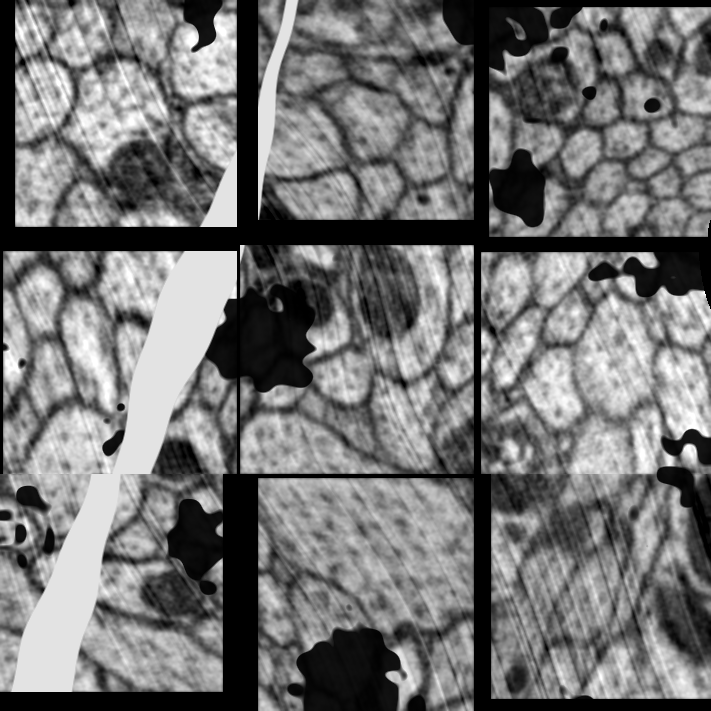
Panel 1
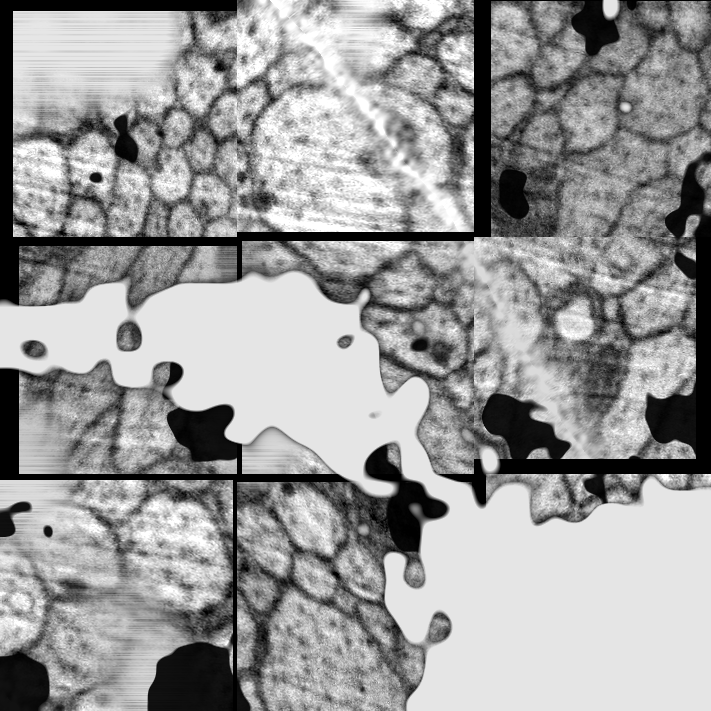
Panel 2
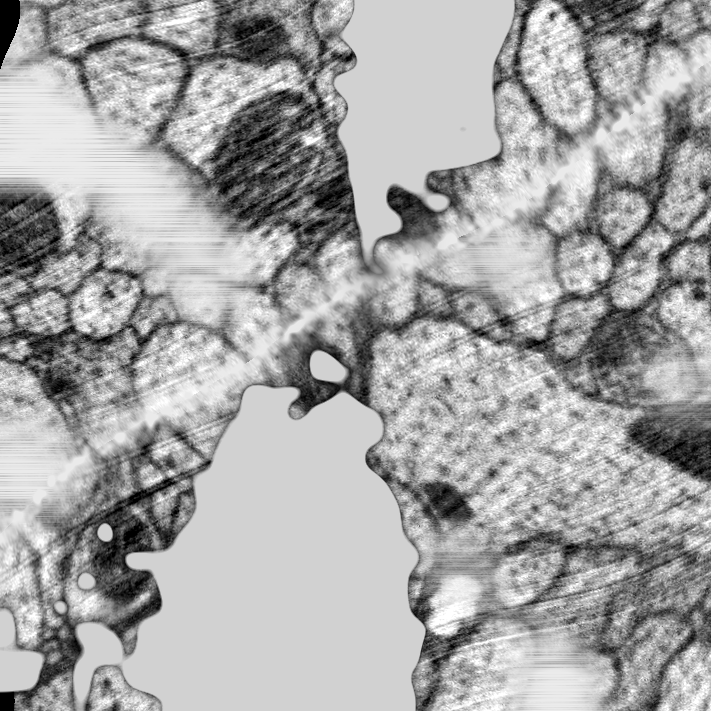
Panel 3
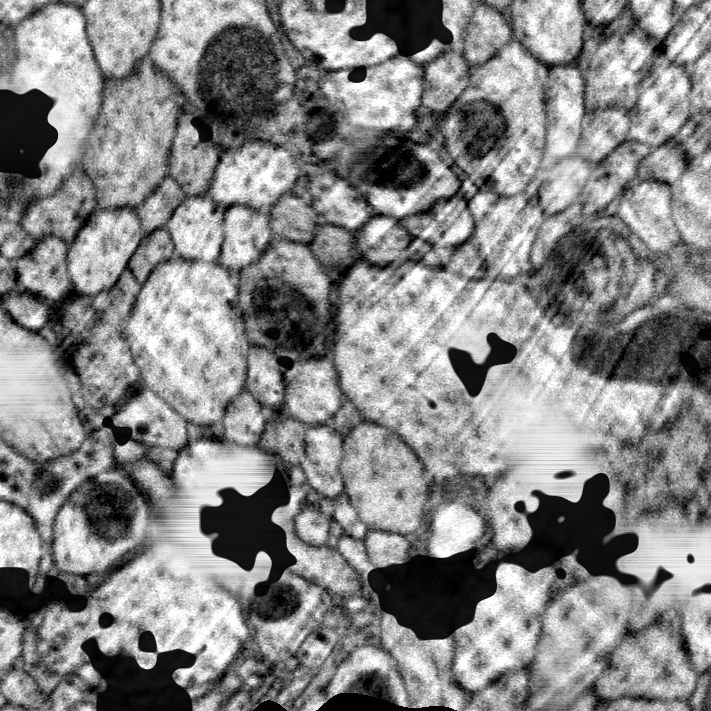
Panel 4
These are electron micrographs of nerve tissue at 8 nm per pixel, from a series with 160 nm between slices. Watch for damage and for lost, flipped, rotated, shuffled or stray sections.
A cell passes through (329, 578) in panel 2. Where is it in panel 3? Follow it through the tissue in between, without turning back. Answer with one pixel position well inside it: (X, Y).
(394, 297)

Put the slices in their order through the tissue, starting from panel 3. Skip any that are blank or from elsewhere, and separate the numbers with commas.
3, 4, 1, 2

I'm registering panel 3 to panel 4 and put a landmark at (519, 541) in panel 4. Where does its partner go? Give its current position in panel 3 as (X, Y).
(527, 594)

